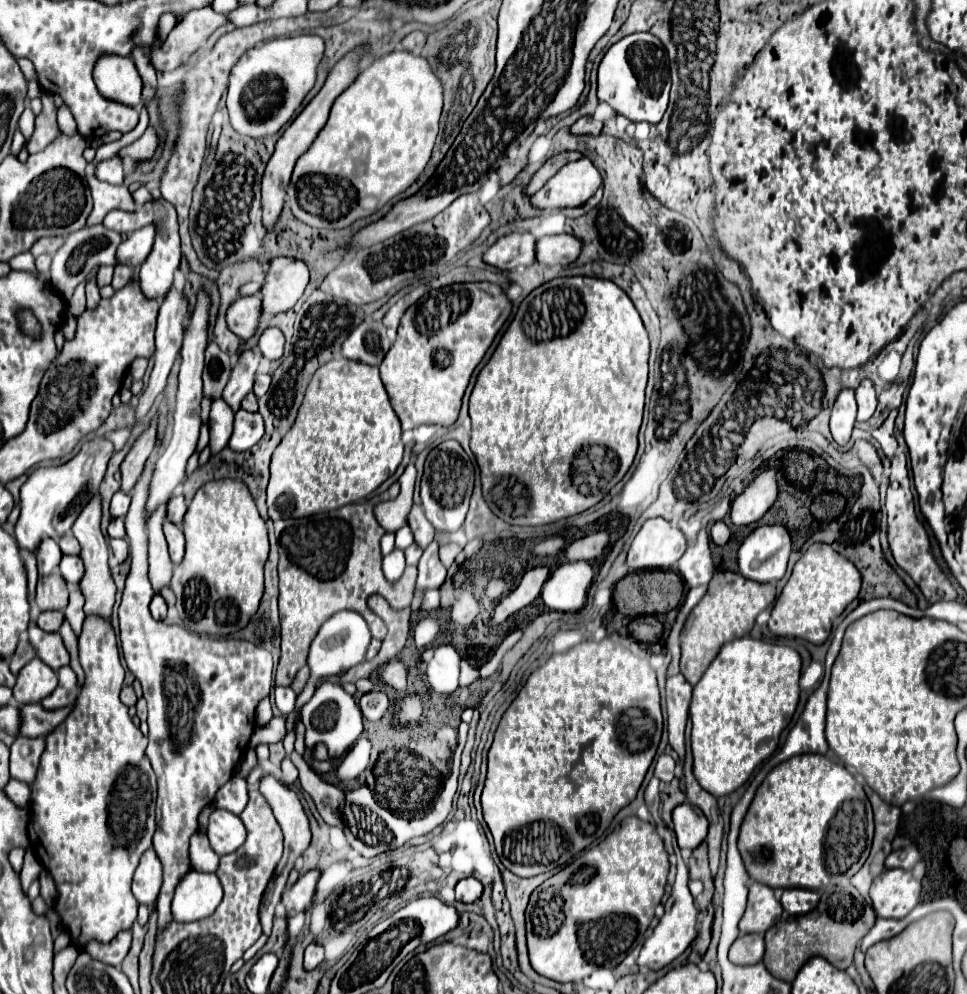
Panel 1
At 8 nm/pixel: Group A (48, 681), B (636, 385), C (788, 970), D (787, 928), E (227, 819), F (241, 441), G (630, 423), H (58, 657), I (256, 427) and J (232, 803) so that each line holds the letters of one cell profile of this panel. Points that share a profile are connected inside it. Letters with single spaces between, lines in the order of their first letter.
A
B G
C D
E
F I
H
J

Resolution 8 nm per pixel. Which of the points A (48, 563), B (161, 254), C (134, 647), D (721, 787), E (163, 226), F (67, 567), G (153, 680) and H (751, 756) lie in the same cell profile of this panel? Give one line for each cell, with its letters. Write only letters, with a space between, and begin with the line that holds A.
A
B E
C G
D H
F

